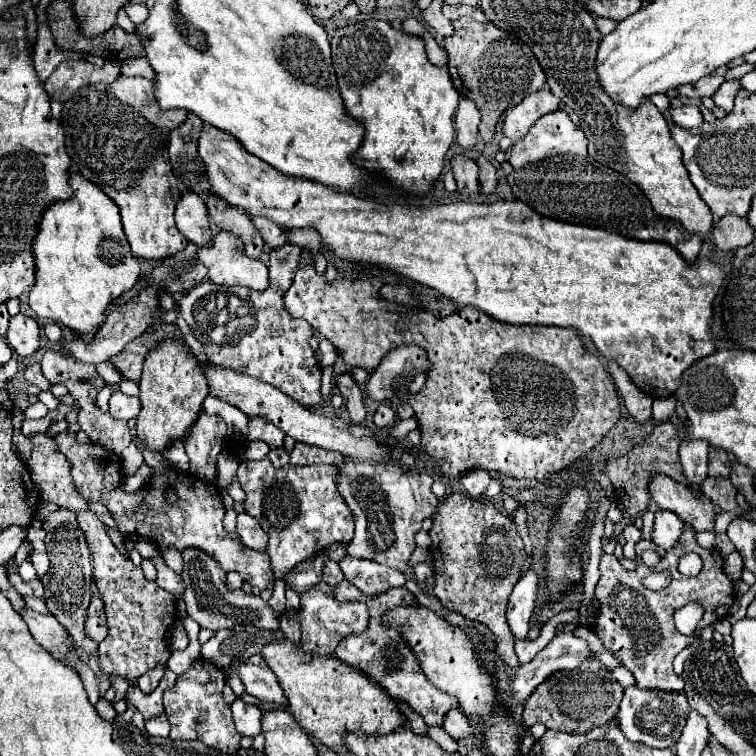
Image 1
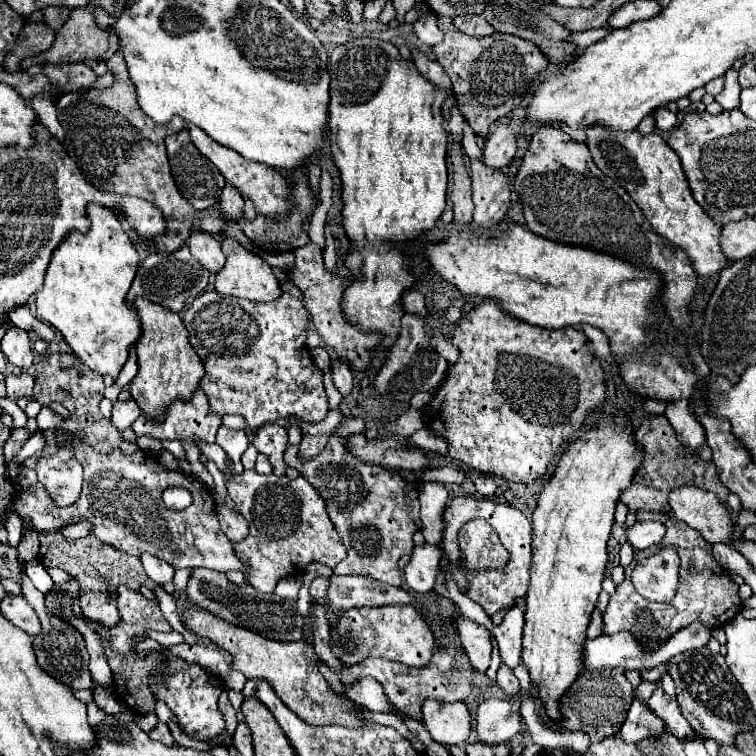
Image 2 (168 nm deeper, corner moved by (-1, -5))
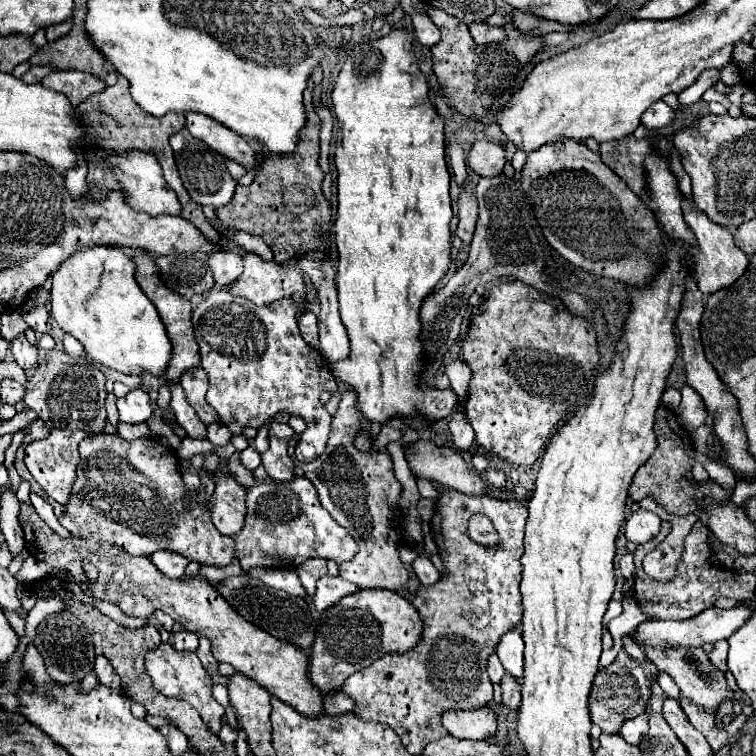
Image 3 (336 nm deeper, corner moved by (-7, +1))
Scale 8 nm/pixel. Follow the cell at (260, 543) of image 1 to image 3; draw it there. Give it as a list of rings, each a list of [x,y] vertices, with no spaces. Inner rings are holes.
[[[225,468],[217,472],[219,480],[211,496],[211,516],[213,524],[221,534],[235,536],[245,524],[245,488],[227,478]]]

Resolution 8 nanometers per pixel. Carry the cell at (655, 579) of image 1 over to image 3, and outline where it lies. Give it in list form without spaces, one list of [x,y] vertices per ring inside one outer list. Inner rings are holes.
[[[651,496],[643,498],[639,502],[639,506],[645,508],[645,510],[651,510],[655,514],[659,514],[661,520],[669,520],[671,526],[673,526],[671,532],[669,532],[669,536],[667,536],[667,540],[663,540],[663,544],[659,544],[643,560],[643,570],[645,570],[647,576],[651,576],[657,582],[671,582],[675,578],[679,560],[683,556],[683,540],[689,534],[691,526],[697,522],[697,516],[695,514],[673,516],[665,508],[661,508]]]

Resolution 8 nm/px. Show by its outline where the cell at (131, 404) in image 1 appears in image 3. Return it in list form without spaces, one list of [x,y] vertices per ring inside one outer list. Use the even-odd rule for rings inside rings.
[[[131,390],[127,396],[117,398],[117,410],[121,422],[129,424],[145,422],[153,414],[149,404],[149,394],[145,390]]]

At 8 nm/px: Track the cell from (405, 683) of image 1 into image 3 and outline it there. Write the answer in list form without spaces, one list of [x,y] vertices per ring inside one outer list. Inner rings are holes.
[[[487,706],[477,710],[447,710],[441,716],[443,726],[455,738],[483,740],[497,730],[495,712]]]

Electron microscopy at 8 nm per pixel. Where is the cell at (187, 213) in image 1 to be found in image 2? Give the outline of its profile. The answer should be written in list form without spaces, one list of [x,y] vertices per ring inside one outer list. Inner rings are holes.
[[[193,232],[187,240],[187,246],[191,254],[207,268],[211,274],[217,274],[221,266],[225,266],[225,254],[221,252],[221,242],[215,240],[211,234],[205,232]]]

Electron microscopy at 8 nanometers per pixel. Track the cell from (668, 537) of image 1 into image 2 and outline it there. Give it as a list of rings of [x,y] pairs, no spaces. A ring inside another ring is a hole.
[[[635,522],[631,528],[627,528],[627,542],[633,544],[635,550],[645,550],[653,544],[659,544],[665,536],[665,526],[661,522]]]

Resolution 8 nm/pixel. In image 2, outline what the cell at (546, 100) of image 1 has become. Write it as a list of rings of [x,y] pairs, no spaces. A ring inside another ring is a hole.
[[[499,124],[493,134],[485,140],[483,144],[483,156],[481,160],[489,168],[505,168],[509,162],[515,158],[517,152],[517,142],[515,136],[509,132],[507,124]]]

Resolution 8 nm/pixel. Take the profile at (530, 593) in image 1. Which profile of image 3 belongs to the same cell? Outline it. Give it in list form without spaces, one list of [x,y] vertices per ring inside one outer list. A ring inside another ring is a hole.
[[[513,628],[507,634],[503,634],[503,638],[499,640],[499,646],[497,646],[497,656],[503,664],[503,668],[511,676],[515,676],[515,678],[523,676],[523,640],[521,640],[519,628]]]

